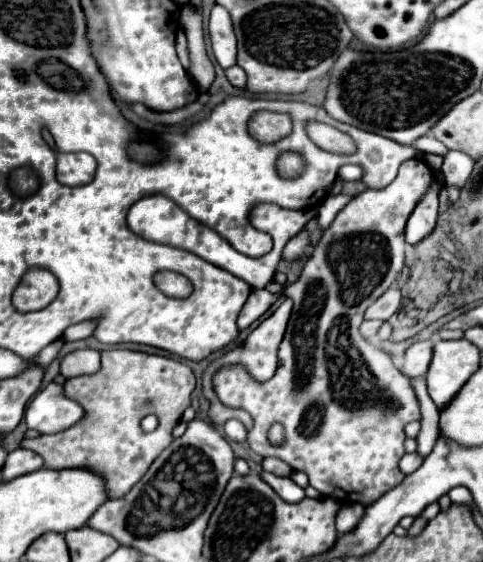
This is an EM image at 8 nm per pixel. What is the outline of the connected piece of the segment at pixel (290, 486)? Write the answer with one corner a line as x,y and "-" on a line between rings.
262,472
261,477
285,501
297,503
306,497
305,489
300,488
290,477
277,477
269,472

